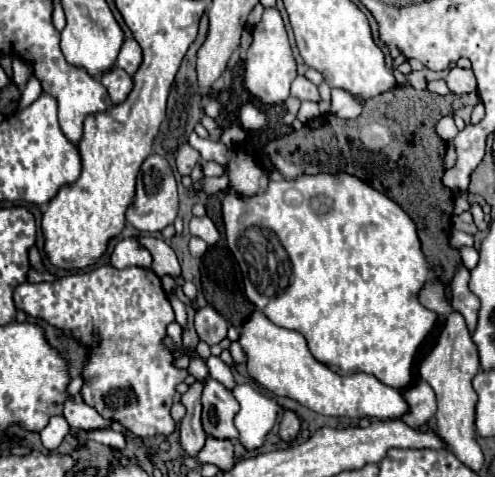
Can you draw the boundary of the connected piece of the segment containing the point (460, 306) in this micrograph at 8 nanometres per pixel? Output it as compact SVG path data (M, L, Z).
M459 264L459 268L455 270L455 276L451 280L451 304L457 312L463 314L469 332L473 332L473 328L477 324L479 300L477 300L477 296L473 296L467 282L469 282L469 270L465 268L465 264Z

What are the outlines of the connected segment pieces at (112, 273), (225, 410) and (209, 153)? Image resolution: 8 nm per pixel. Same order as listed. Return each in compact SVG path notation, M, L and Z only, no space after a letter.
M129 266L123 270L95 270L91 274L71 274L55 282L25 282L15 288L15 306L31 318L45 320L49 326L61 330L65 336L75 338L79 344L89 346L91 354L83 366L83 388L79 396L85 404L93 406L107 420L121 422L131 434L139 438L169 436L175 432L175 420L171 418L171 404L175 386L187 378L187 370L173 364L173 354L165 346L167 326L175 322L173 308L161 286L161 278L147 268Z
M207 380L203 388L203 428L215 438L237 438L237 428L233 426L233 416L237 414L237 400L233 400L231 390L227 390L217 380Z
M195 132L189 136L188 143L191 144L195 150L199 150L203 162L215 160L215 162L219 162L221 166L227 164L227 146L225 146L225 144L199 138Z

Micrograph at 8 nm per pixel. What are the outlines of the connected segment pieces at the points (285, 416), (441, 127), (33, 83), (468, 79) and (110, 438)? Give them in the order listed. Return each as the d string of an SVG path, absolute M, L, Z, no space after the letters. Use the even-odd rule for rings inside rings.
M281 410L281 424L279 424L279 436L281 440L293 440L297 438L301 420L293 410Z
M443 116L443 118L437 122L437 134L439 134L445 142L453 140L453 138L457 136L457 132L459 132L459 128L455 126L455 122L453 122L451 116Z
M31 76L29 84L25 86L23 96L21 96L21 100L19 100L19 110L23 110L27 104L31 104L39 94L41 94L41 84L39 84L39 80L37 80L35 76Z
M451 68L447 76L447 86L453 94L469 94L477 90L477 80L471 68Z
M74 429L73 433L81 438L92 439L102 444L110 445L118 450L122 450L126 447L126 440L123 433L113 430L86 432L81 429Z

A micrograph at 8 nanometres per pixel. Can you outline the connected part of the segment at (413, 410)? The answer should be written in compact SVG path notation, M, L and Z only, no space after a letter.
M417 382L409 386L405 392L405 402L409 404L409 412L401 418L411 428L423 426L435 414L435 392L427 382Z

